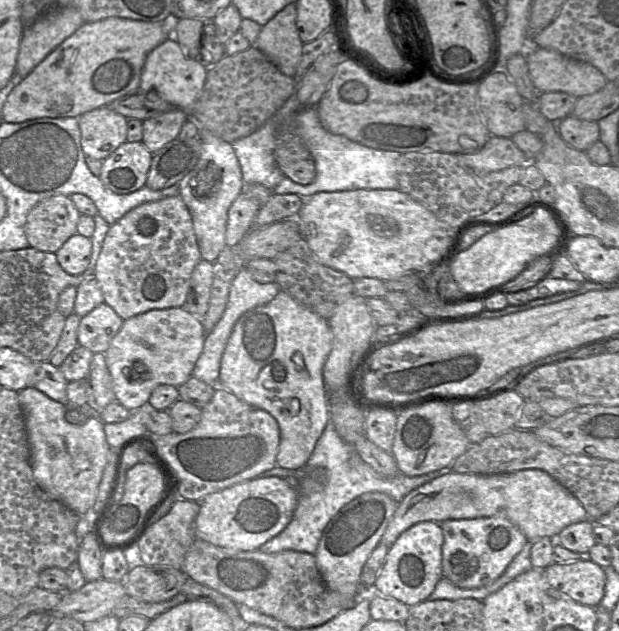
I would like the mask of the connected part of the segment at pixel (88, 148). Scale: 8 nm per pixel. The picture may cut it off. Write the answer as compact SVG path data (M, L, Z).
M108 106L78 117L81 147L87 158L104 160L126 141L127 118Z

